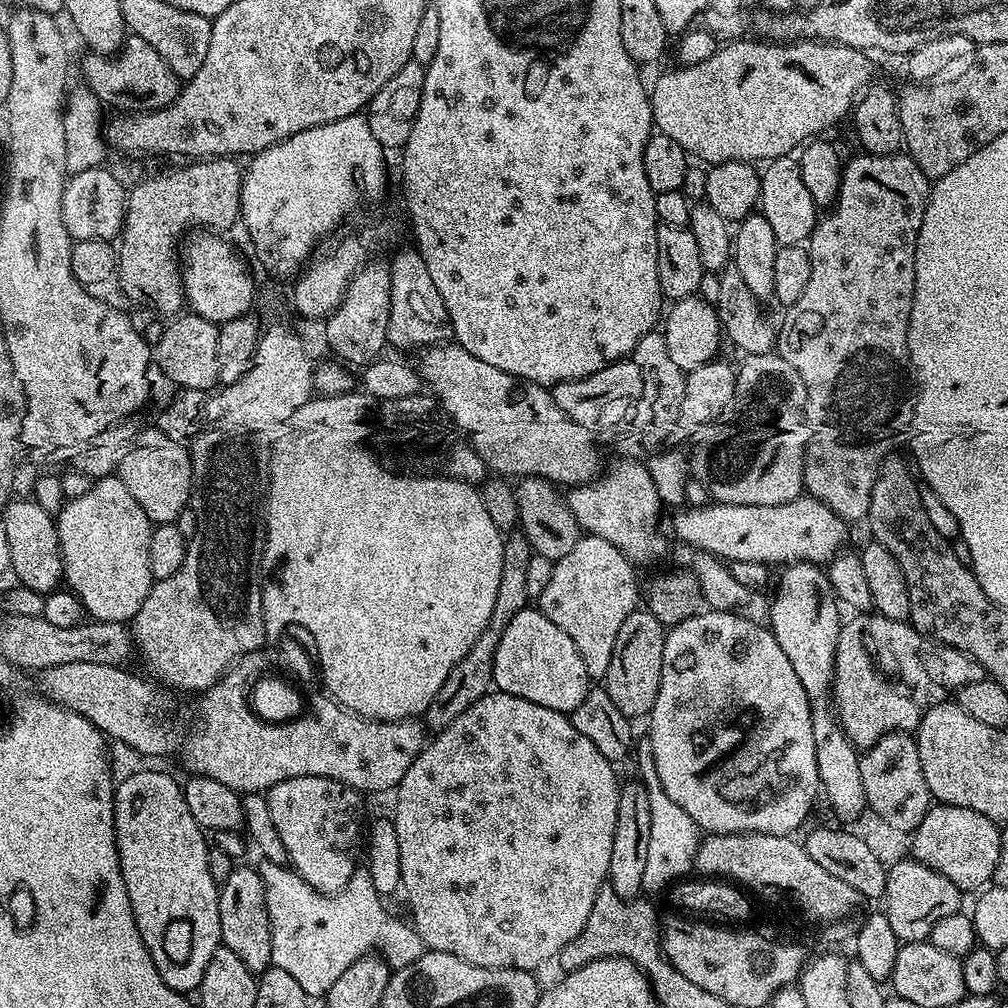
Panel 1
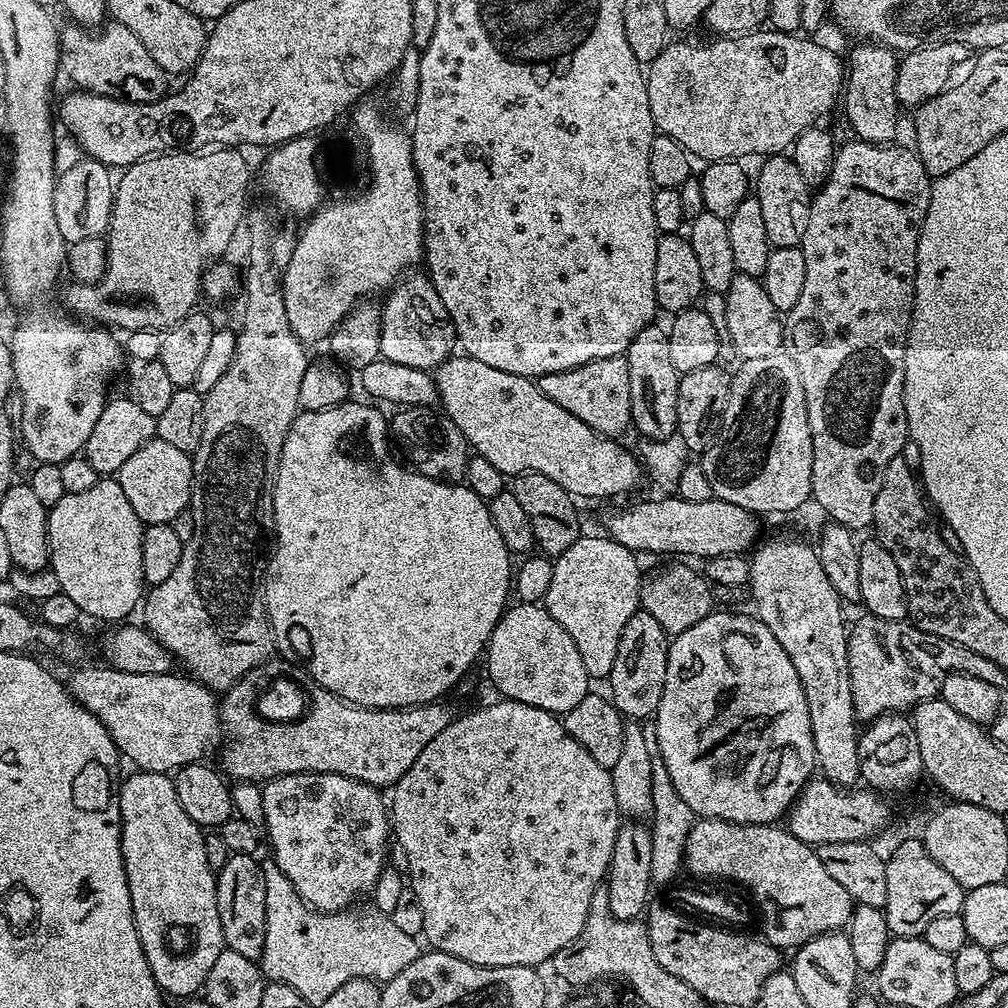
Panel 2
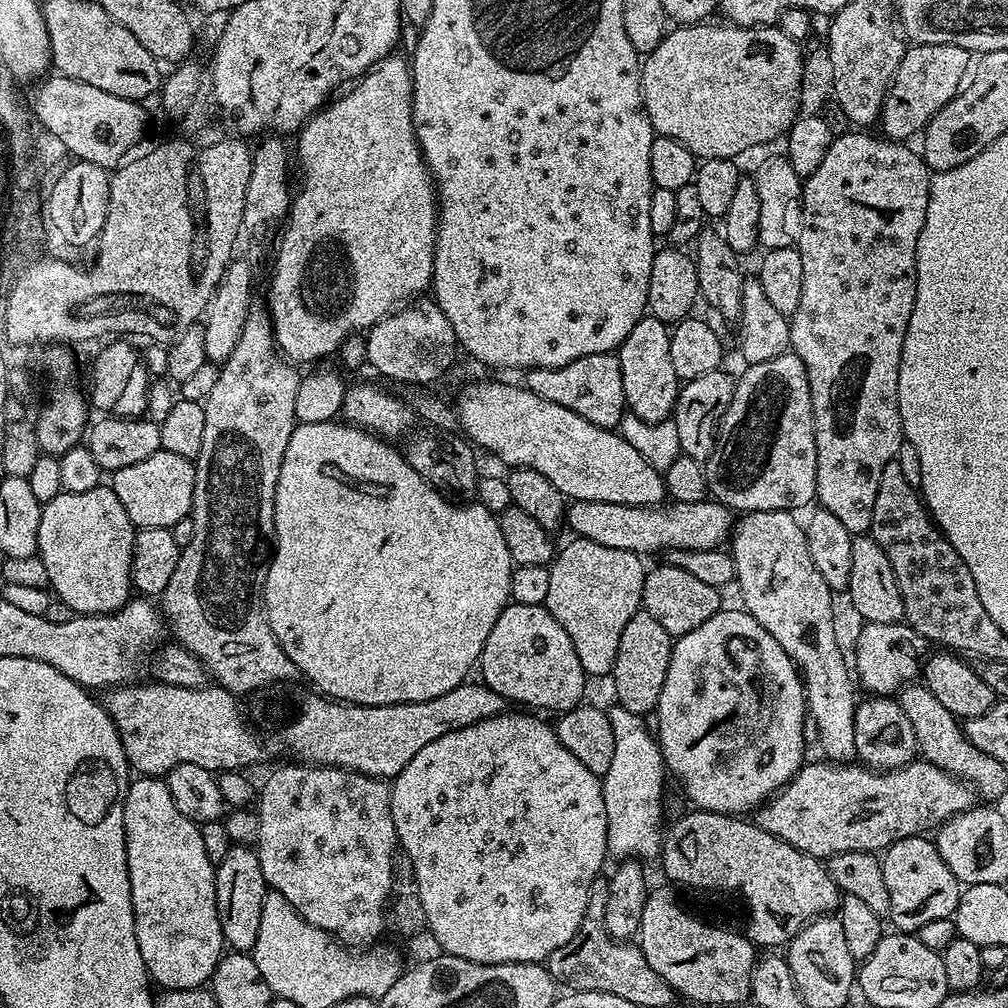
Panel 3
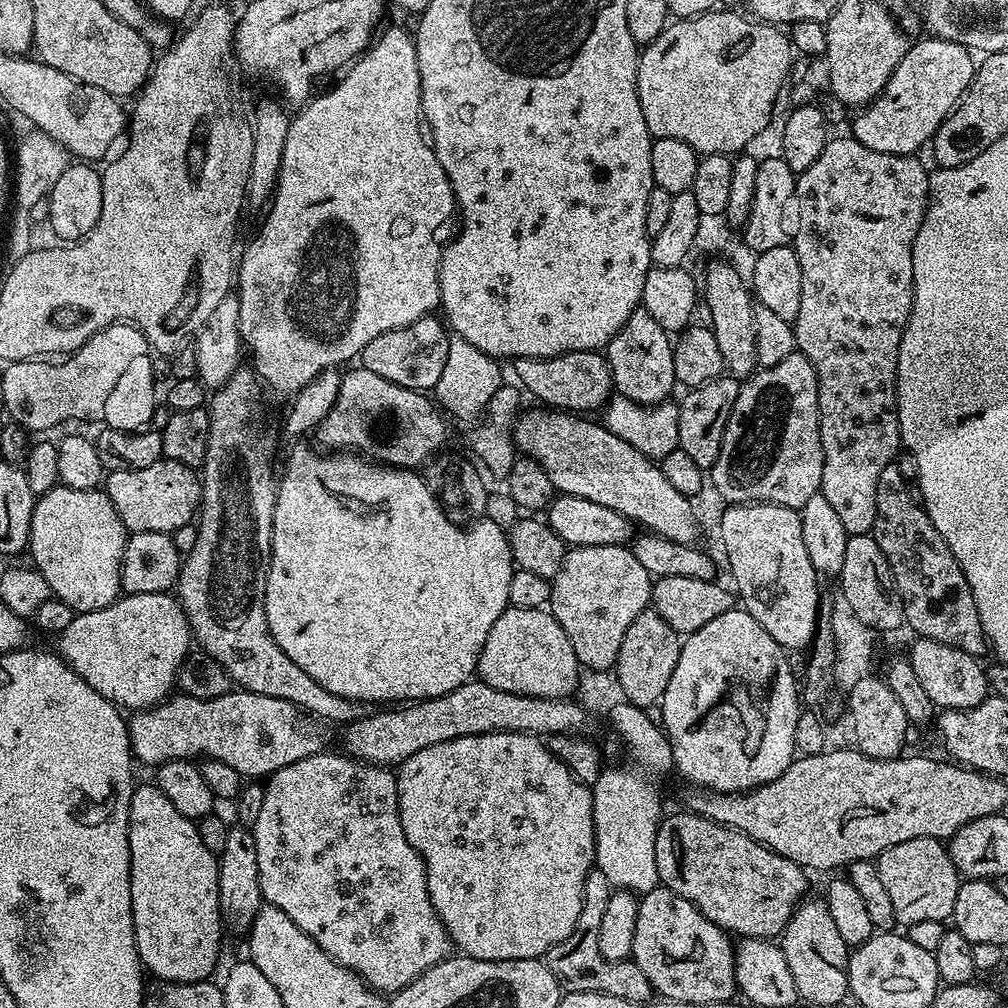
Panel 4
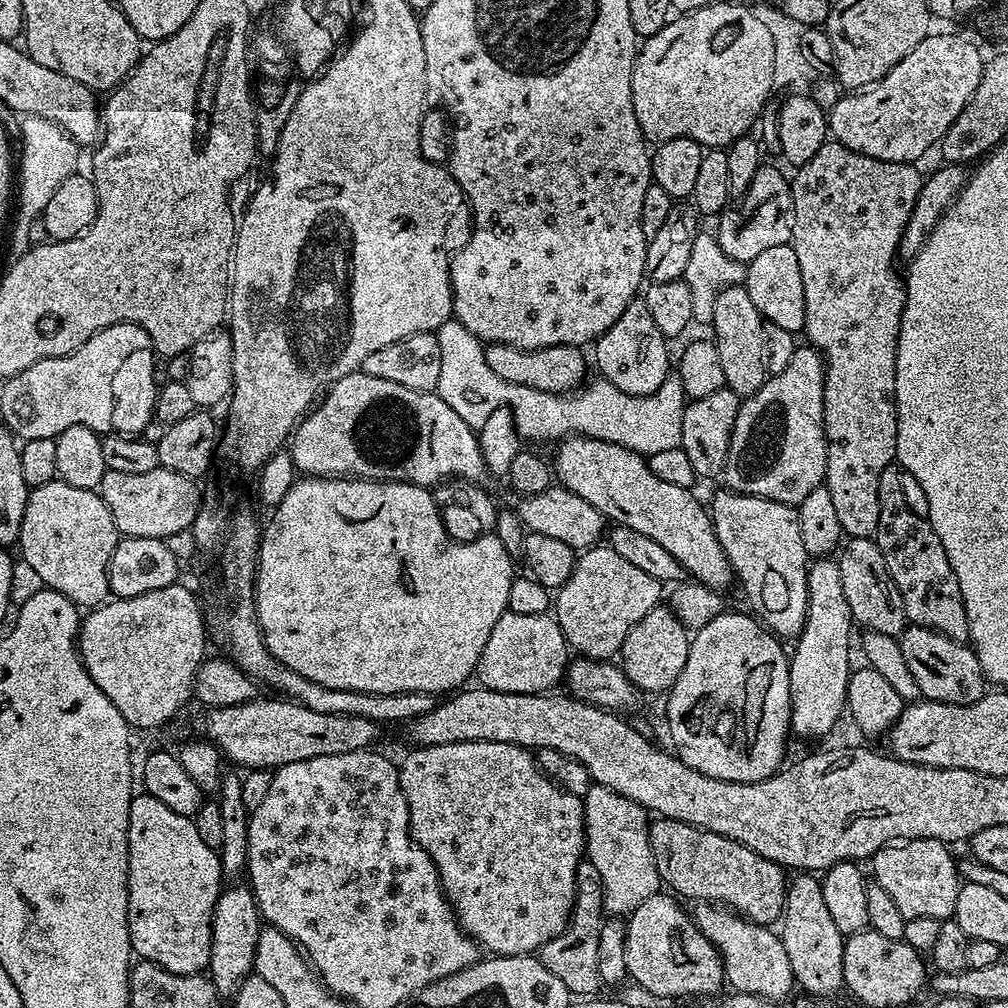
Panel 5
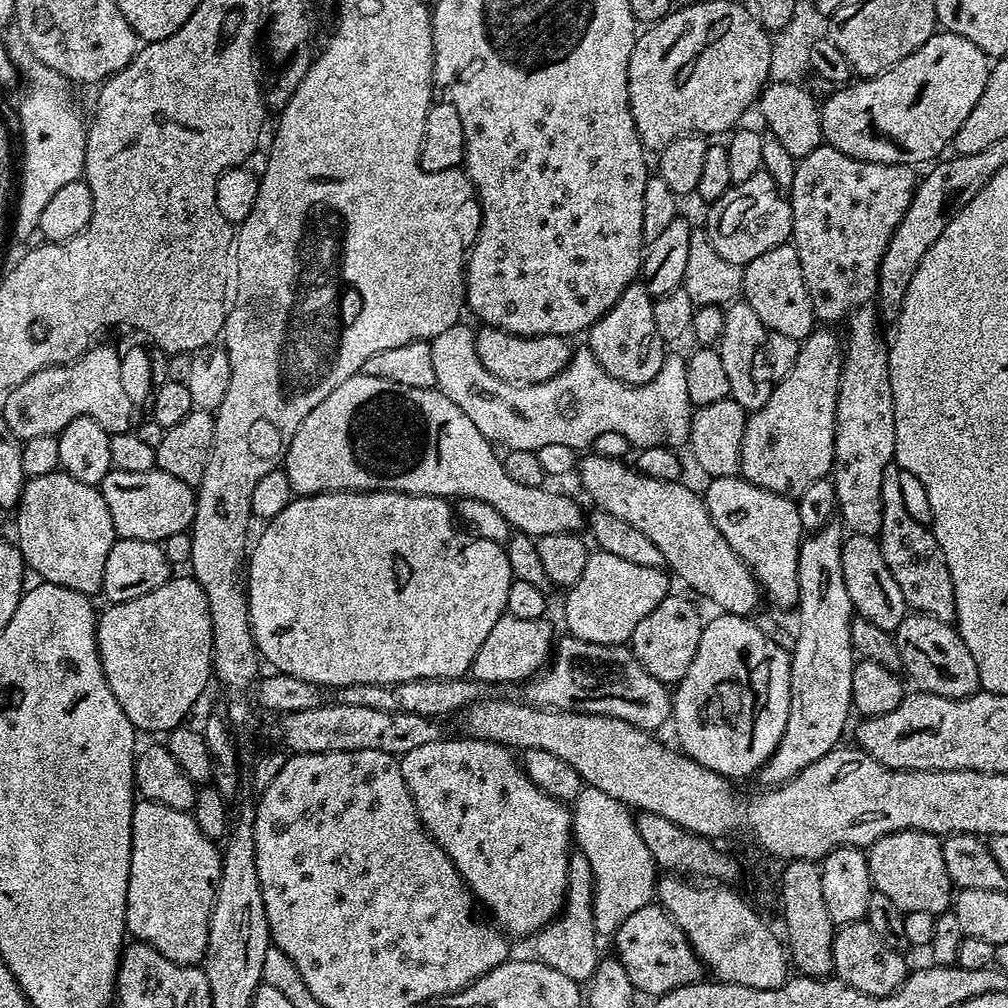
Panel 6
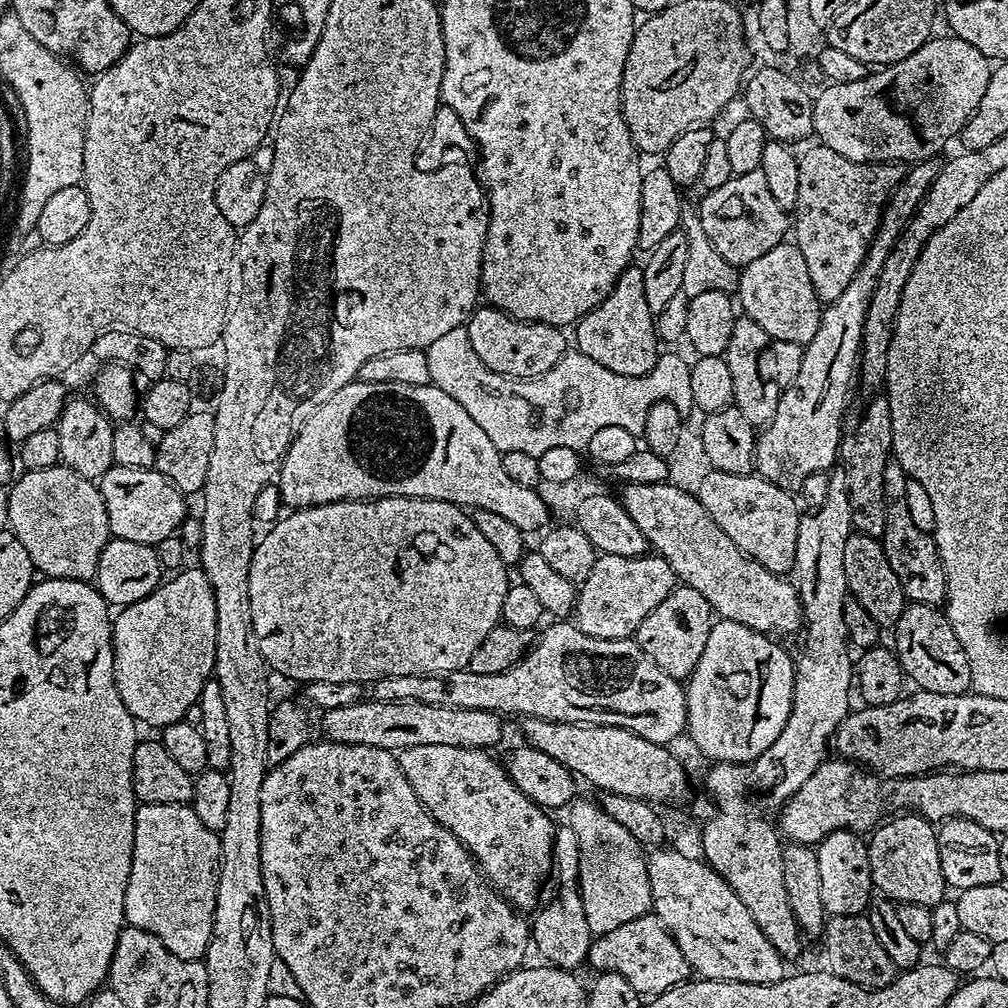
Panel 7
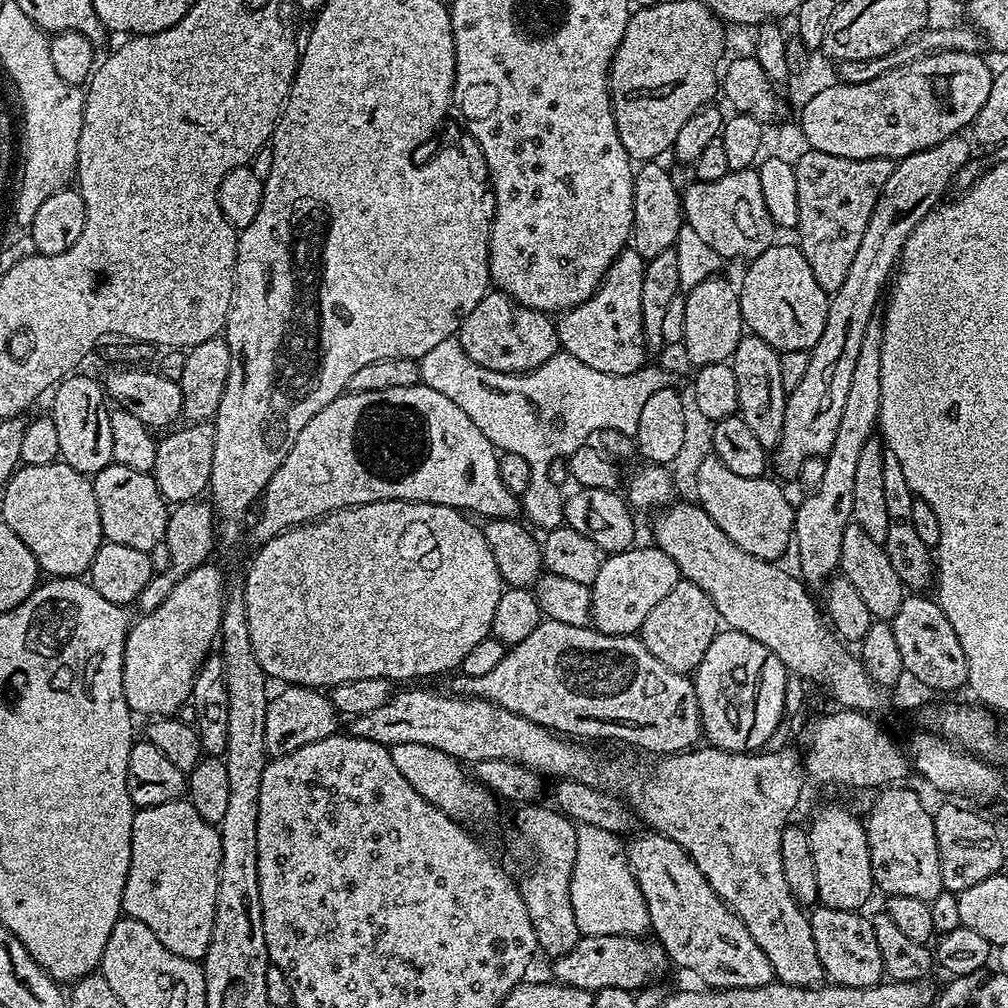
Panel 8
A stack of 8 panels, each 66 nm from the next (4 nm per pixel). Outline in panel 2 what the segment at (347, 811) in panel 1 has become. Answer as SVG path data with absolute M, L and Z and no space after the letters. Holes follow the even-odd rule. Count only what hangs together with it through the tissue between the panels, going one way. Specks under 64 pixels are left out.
M299 772L298 774L286 774L278 777L277 780L267 781L263 785L264 797L262 806L264 807L263 831L266 833L266 844L272 847L271 859L275 860L278 870L290 878L294 890L302 897L309 908L315 908L317 912L343 912L351 909L352 904L360 895L371 893L372 888L378 882L381 872L386 867L384 855L388 852L388 840L390 844L390 812L386 807L386 800L382 797L381 789L375 788L373 784L363 784L354 778L346 778L342 774L330 774L329 772Z

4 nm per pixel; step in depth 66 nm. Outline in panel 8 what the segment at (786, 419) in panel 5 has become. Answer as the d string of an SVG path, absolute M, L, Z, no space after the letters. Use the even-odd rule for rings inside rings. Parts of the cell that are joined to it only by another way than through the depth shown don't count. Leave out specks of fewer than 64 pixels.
M957 134L926 150L918 150L905 156L903 160L895 161L890 178L886 178L886 186L882 186L882 194L874 206L874 214L870 214L870 222L866 222L866 234L862 234L858 254L854 254L854 262L850 262L850 270L842 286L838 286L838 290L828 301L826 330L810 350L806 378L802 378L802 382L793 392L787 393L782 438L770 456L770 464L773 469L776 467L777 477L785 476L786 479L795 481L807 460L818 460L827 456L830 448L834 446L834 438L838 435L838 422L842 418L842 409L846 406L846 393L850 390L850 378L854 375L854 361L858 359L858 350L862 350L862 334L866 334L866 322L870 322L870 318L877 315L876 303L879 302L880 295L882 300L893 279L894 269L899 265L900 257L904 255L904 247L910 234L914 234L917 226L947 197L944 195L947 194L948 187L953 187L956 175L973 159L973 145L968 145L964 138L963 135Z

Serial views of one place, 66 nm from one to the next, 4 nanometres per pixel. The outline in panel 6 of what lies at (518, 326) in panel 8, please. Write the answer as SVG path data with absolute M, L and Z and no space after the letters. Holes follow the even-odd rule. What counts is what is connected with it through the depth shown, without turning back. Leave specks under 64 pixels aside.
M487 326L476 332L476 353L482 366L486 366L494 378L511 384L541 384L554 378L572 358L573 349L568 348L568 344L562 336L519 336Z

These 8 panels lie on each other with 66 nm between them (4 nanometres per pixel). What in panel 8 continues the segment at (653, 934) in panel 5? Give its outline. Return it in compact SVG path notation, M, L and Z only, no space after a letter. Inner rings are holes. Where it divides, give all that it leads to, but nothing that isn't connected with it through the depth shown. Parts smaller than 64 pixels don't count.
M581 936L576 948L565 956L551 961L555 983L581 988L590 993L598 993L604 988L627 988L640 990L651 985L667 968L670 961L664 948L655 939L639 936Z

